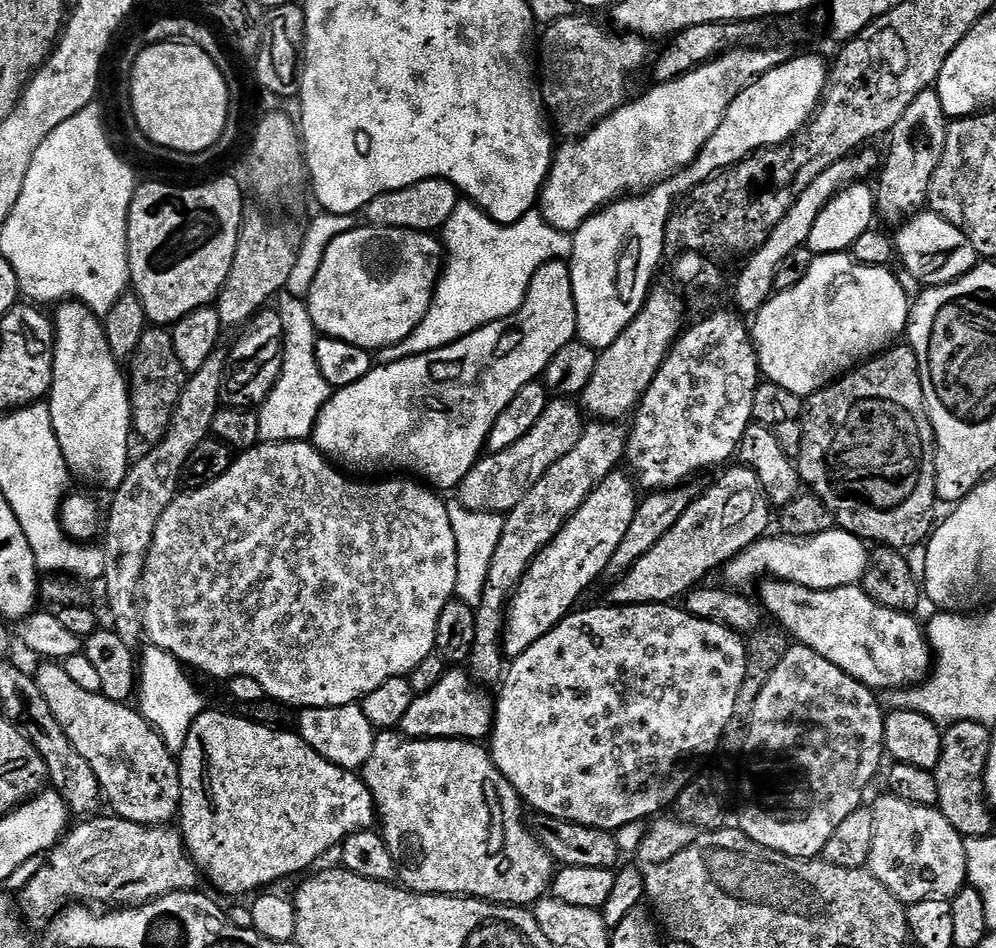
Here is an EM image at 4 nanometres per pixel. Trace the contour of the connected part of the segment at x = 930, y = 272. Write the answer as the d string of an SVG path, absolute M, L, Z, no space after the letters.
M919 211L904 220L898 231L900 233L894 236L895 255L901 260L902 268L912 274L920 286L937 288L940 284L949 284L965 276L978 263L978 254L970 238L937 212Z

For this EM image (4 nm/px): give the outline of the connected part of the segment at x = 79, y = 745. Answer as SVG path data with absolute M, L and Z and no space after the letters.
M63 663L41 665L34 672L38 690L46 698L50 714L58 718L58 726L70 738L70 746L90 762L103 799L112 803L111 811L130 822L171 825L180 810L180 770L177 757L169 752L156 729L135 707L101 696L99 692L82 690L66 674Z

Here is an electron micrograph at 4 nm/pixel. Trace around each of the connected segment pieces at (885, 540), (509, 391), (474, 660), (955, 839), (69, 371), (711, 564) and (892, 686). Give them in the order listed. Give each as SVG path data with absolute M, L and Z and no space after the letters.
M893 346L888 351L872 357L871 360L853 368L851 372L845 372L840 379L827 384L821 392L815 392L813 396L807 397L804 406L804 425L802 426L798 467L801 481L807 487L808 484L812 487L809 488L811 495L818 497L832 511L835 527L843 528L845 532L859 536L861 540L871 542L876 546L909 550L908 548L914 547L915 544L923 545L934 527L932 507L937 507L938 504L936 498L936 435L928 417L928 407L924 401L918 358L911 346L900 347Z
M551 260L550 262L546 262L546 266L542 266L536 271L528 287L524 304L512 316L506 317L505 320L496 320L492 324L482 326L478 330L471 332L469 336L463 336L461 340L456 340L454 343L448 344L444 348L439 348L433 352L427 352L421 356L411 356L410 358L399 360L393 364L380 364L379 366L373 367L372 372L366 374L366 378L354 382L354 386L335 389L335 391L331 393L328 401L325 402L324 408L321 409L317 415L316 424L313 426L311 432L311 443L323 456L328 457L331 463L352 474L360 474L356 472L396 474L399 473L396 471L401 468L401 470L404 471L401 473L407 474L409 477L415 478L417 481L423 482L433 489L457 489L462 478L466 478L468 471L476 465L476 461L480 459L482 453L485 451L488 435L495 424L495 420L502 414L502 410L517 399L518 396L516 395L518 395L535 376L536 379L543 377L550 358L554 358L554 354L558 354L558 350L562 350L562 346L566 346L574 339L577 339L577 335L576 303L574 302L572 270L563 260Z
M620 422L589 423L574 450L570 450L566 458L558 458L558 462L554 462L554 466L550 466L550 470L546 470L546 474L542 474L542 478L538 478L536 485L524 495L522 502L518 502L518 506L504 516L504 529L490 562L484 593L474 608L476 633L472 643L470 671L477 681L501 679L506 668L506 657L502 651L506 605L532 564L532 559L556 537L566 521L582 506L582 502L586 502L596 485L617 471L619 464L616 463L625 459L629 429L624 426Z
M884 794L871 805L874 842L867 867L905 905L920 900L947 900L958 895L967 881L965 837L960 835L939 807L914 805Z
M75 302L61 303L55 311L56 310L56 340L54 336L54 347L52 348L52 386L46 397L48 417L52 419L54 434L58 438L60 453L66 462L69 473L71 473L75 479L77 476L84 484L93 484L96 488L115 490L118 486L122 486L122 482L126 478L126 474L130 467L130 459L128 460L128 435L131 437L134 432L132 427L132 404L128 401L126 376L122 371L121 365L112 357L112 351L104 337L104 326L101 317L96 316L95 313L91 312L84 304L77 304Z
M729 467L729 472L713 488L701 491L686 514L682 514L682 518L678 518L678 522L674 522L658 542L654 542L652 549L613 583L616 585L608 592L613 605L672 604L679 601L693 588L703 585L714 568L719 569L769 531L768 523L771 520L773 523L774 512L768 495L762 490L752 468L735 467Z
M765 579L760 588L758 603L765 613L773 616L773 621L788 633L797 645L812 648L826 662L834 662L838 670L850 674L867 688L876 690L895 690L910 688L921 683L929 675L934 663L934 653L928 647L928 638L922 624L915 619L915 615L907 612L886 610L886 606L877 606L871 598L864 593L863 587L835 588L829 592L819 592L806 586L791 584L789 580Z

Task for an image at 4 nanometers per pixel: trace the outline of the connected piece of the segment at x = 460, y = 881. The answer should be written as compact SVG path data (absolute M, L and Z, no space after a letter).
M384 730L375 737L369 760L362 767L362 779L370 790L372 801L376 804L378 828L394 858L399 883L410 892L423 892L426 896L467 896L473 900L489 900L492 904L513 906L532 906L549 891L554 879L554 861L528 832L525 813L520 813L520 795L506 782L506 778L494 766L487 747L470 740L412 740L396 730Z

